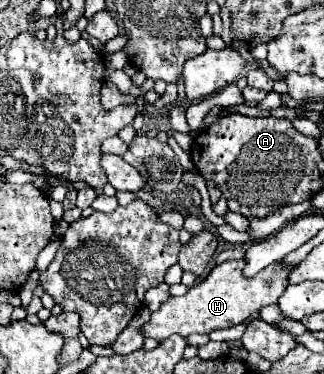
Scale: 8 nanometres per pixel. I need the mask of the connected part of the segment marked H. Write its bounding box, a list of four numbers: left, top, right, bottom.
[144,260,292,342]

